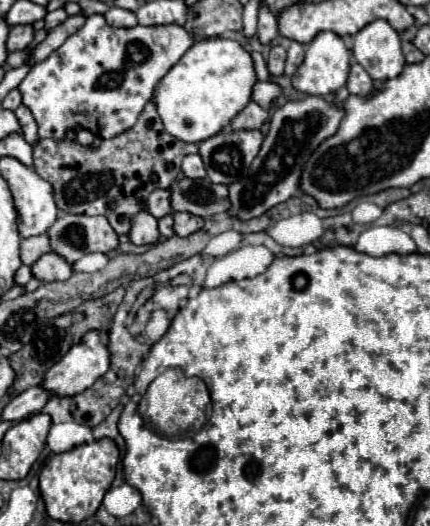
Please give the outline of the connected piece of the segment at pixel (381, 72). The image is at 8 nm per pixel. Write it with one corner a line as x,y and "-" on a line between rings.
383,19
363,27
355,37
353,57
371,79
395,79
403,73
405,57
401,53
399,33

